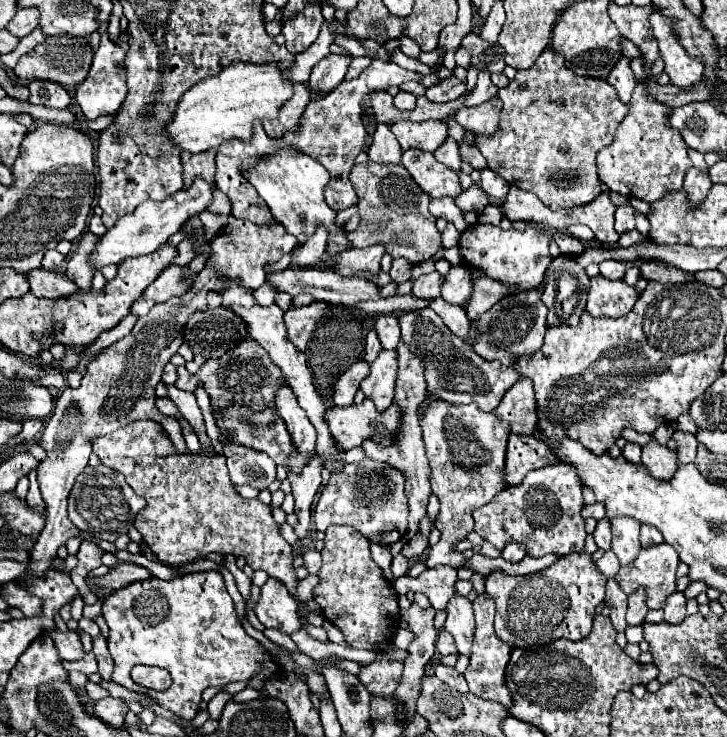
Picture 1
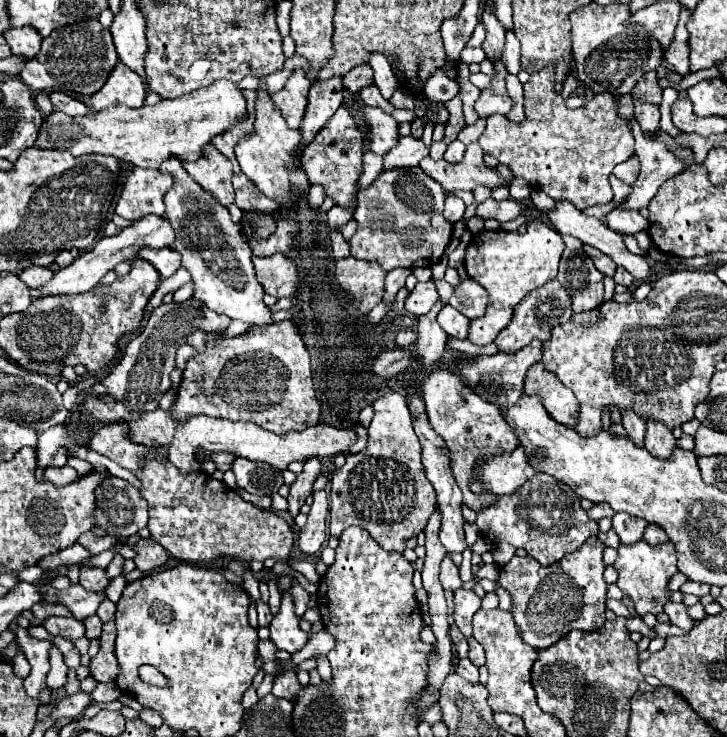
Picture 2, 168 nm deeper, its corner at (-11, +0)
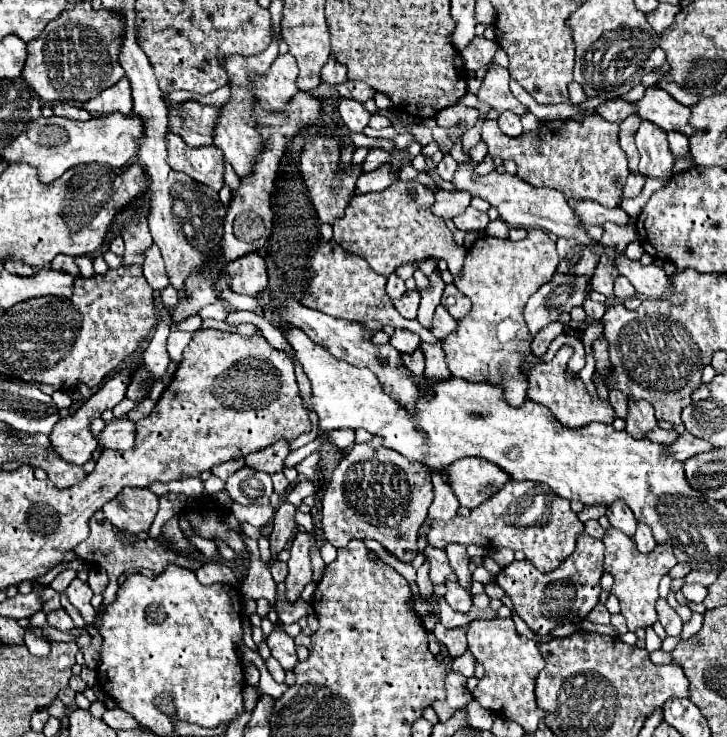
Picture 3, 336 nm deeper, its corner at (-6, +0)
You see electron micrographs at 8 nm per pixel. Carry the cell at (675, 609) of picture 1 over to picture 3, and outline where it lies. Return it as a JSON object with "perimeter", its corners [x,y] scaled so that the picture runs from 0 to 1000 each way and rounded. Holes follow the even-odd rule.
{"perimeter":[[[906,813],[906,815],[904,815],[904,834],[906,834],[906,843],[909,843],[909,848],[915,851],[917,862],[937,862],[939,843],[937,843],[937,837],[920,824],[920,818],[917,818],[915,813]]]}

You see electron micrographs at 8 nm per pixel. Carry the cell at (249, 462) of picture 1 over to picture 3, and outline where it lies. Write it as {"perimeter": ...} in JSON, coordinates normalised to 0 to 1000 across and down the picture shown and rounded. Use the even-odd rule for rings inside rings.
{"perimeter":[[[337,631],[312,650],[309,664],[315,666],[318,677],[331,685],[365,685],[370,682],[370,674],[376,669],[376,655],[373,645]]]}

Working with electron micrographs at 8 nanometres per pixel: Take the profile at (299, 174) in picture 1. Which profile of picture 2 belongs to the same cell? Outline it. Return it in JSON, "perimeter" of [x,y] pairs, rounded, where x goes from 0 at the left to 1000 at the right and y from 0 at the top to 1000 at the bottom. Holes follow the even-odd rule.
{"perimeter":[[[358,110],[352,126],[355,126],[355,134],[352,134],[349,180],[330,189],[322,199],[322,208],[330,221],[330,229],[349,246],[349,251],[371,270],[382,273],[385,278],[393,278],[396,273],[407,270],[415,259],[421,259],[426,254],[418,229],[407,227],[404,213],[402,213],[415,183],[413,183],[413,178],[404,178],[391,167],[391,159],[380,151],[380,142],[374,140],[363,110]]]}

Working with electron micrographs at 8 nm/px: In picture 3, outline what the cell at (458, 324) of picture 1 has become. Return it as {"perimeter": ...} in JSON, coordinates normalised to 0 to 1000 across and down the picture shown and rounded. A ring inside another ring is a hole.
{"perimeter":[[[604,414],[601,422],[598,422],[598,430],[596,430],[596,441],[593,441],[593,449],[601,460],[612,460],[620,449],[626,449],[629,444],[629,436]]]}

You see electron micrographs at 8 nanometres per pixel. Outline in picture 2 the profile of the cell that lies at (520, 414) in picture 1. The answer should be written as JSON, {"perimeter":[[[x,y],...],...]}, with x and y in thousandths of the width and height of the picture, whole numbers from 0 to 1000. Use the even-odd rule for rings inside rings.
{"perimeter":[[[737,493],[726,501],[721,512],[721,533],[743,536],[748,552],[768,574],[779,579],[790,579],[795,574],[798,547],[792,547],[790,533],[776,525],[773,517],[748,498],[748,493]]]}

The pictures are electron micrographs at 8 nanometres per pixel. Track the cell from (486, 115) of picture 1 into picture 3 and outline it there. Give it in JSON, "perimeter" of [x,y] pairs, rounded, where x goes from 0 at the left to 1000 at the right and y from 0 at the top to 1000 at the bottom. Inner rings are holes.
{"perimeter":[[[681,85],[673,91],[673,96],[667,102],[662,121],[656,126],[656,134],[662,140],[670,140],[684,153],[706,151],[711,156],[719,156],[725,151],[725,145],[717,142],[700,123],[700,96]]]}

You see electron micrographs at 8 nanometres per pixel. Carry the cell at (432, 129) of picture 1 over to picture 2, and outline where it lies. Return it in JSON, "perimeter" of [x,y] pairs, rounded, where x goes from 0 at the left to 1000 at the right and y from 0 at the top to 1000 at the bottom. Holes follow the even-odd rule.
{"perimeter":[[[564,183],[550,186],[547,197],[539,199],[539,205],[534,205],[534,210],[528,210],[528,229],[525,232],[572,227],[578,221],[578,216],[583,216],[589,210],[589,205],[591,202],[580,194],[580,189],[569,189]]]}

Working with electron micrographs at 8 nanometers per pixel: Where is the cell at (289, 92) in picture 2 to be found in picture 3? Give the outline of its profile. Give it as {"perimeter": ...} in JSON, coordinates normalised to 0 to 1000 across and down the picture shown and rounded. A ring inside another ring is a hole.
{"perimeter":[[[398,72],[384,75],[362,104],[345,102],[348,121],[354,121],[351,129],[356,134],[356,142],[367,151],[392,151],[395,140],[411,123],[406,113],[409,102],[409,85]]]}

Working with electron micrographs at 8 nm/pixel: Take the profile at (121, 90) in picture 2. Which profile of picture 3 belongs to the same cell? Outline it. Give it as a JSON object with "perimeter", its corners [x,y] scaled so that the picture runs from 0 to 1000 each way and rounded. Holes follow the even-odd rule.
{"perimeter":[[[169,104],[158,118],[150,118],[147,123],[139,123],[131,134],[120,137],[114,142],[125,156],[144,156],[153,151],[166,151],[166,153],[180,153],[183,137],[180,137],[180,115]]]}

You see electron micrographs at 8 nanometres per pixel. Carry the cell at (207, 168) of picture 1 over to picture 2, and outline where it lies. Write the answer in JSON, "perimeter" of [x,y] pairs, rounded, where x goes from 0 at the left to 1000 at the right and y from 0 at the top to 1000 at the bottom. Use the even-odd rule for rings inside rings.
{"perimeter":[[[292,197],[281,199],[278,213],[272,218],[253,218],[250,224],[264,237],[264,243],[270,243],[286,262],[297,265],[303,275],[308,275],[311,281],[322,275],[322,259],[316,248],[319,221],[308,216],[308,210],[303,210]]]}

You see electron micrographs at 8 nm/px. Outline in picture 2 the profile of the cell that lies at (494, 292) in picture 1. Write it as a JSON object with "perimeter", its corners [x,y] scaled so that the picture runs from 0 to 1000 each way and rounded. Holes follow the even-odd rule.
{"perimeter":[[[641,379],[627,387],[627,395],[616,406],[616,411],[644,433],[652,433],[657,427],[666,427],[666,419],[671,414],[671,400],[666,400],[666,392],[657,384]]]}

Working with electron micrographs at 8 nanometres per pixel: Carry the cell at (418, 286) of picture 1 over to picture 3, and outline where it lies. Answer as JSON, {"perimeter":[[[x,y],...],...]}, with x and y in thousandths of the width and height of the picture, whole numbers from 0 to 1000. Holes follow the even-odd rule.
{"perimeter":[[[560,395],[552,406],[541,408],[543,419],[557,430],[557,433],[574,433],[574,419],[576,419],[576,395]]]}

